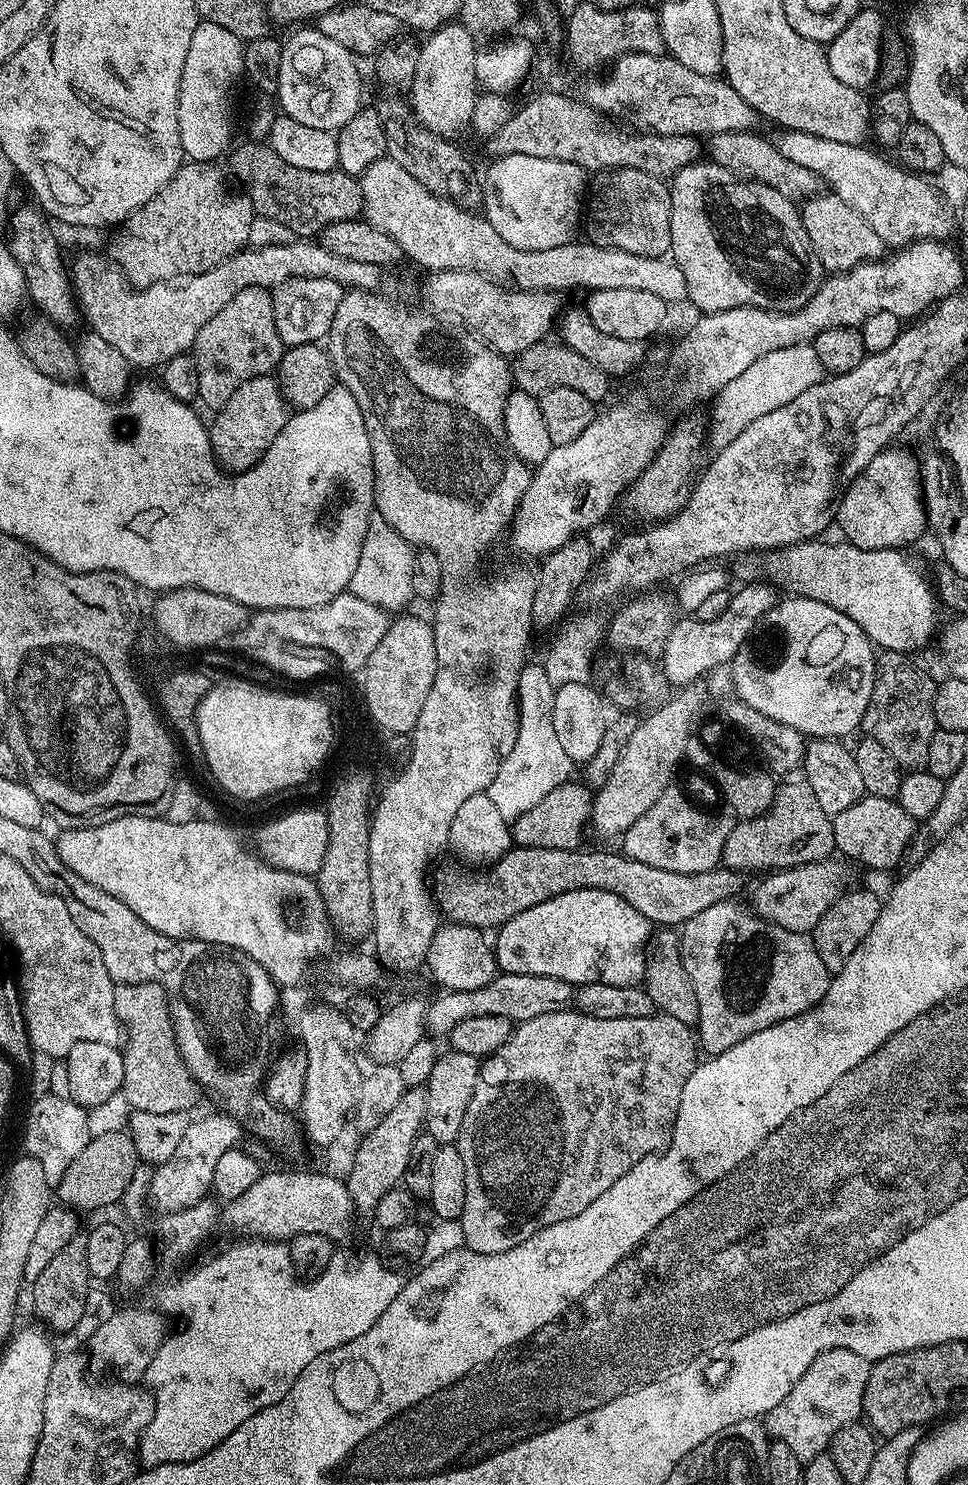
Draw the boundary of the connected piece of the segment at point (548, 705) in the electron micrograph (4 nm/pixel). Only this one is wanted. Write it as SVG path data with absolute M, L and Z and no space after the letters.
M525 663L516 687L516 703L520 710L518 738L514 742L514 750L510 750L498 774L494 774L494 782L490 782L486 793L490 802L502 810L504 819L509 822L517 820L526 814L526 810L542 802L550 790L569 779L568 771L573 771L574 765L566 758L566 750L562 750L562 742L558 742L552 725L553 695L554 689L546 676L543 663Z

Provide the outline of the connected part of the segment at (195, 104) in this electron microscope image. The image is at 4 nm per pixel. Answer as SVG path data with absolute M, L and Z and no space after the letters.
M200 20L194 30L194 35L190 38L190 50L186 54L186 66L182 66L182 82L180 83L180 93L178 94L178 134L180 135L180 151L189 161L192 162L216 162L224 151L229 151L228 143L232 140L232 95L236 92L236 83L244 76L244 45L245 41L240 37L230 34L226 26L218 26L209 20Z

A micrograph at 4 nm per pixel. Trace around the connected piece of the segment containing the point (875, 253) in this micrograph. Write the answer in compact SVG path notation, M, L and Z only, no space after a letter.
M827 195L809 196L800 208L800 221L825 273L849 272L860 264L881 259L885 255L886 245L882 238L878 238L878 234L874 234L874 226L870 226L870 222L866 222L858 210L844 203L839 196Z

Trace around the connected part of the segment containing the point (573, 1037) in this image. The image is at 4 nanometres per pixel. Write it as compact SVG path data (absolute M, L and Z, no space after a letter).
M565 1010L538 1014L538 1018L519 1023L512 1037L481 1063L474 1098L470 1098L470 1106L466 1106L466 1118L462 1118L462 1130L458 1130L455 1142L458 1154L462 1154L462 1162L466 1165L466 1206L459 1219L465 1245L484 1254L496 1254L518 1246L518 1242L530 1238L538 1230L554 1226L554 1222L574 1218L574 1214L582 1214L582 1210L586 1210L594 1198L606 1194L606 1190L610 1190L610 1186L614 1186L622 1174L638 1166L642 1158L657 1155L667 1148L682 1102L682 1090L687 1088L690 1074L698 1063L696 1052L698 1040L693 1029L662 1011L642 1018L590 1018L575 1010Z

